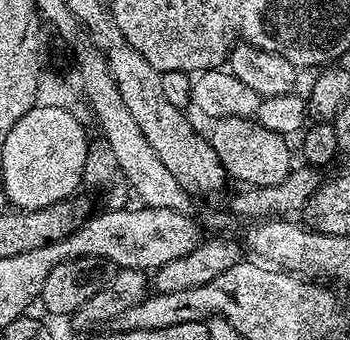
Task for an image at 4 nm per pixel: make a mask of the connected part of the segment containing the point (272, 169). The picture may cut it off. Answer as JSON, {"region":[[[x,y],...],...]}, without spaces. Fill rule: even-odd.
{"region":[[[223,118],[216,123],[211,133],[215,156],[219,156],[221,167],[230,179],[238,178],[241,184],[255,186],[274,186],[289,177],[289,146],[286,135],[263,128],[253,118]]]}

